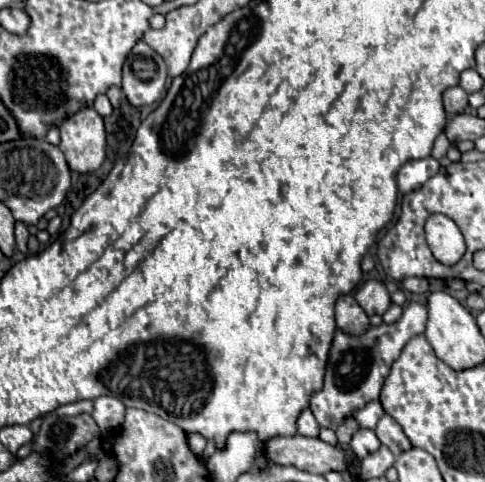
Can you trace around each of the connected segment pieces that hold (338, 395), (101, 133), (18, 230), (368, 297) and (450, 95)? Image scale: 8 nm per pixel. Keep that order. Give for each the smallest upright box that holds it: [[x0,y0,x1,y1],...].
[[311,302,427,430],[61,108,105,172],[15,222,29,254],[355,280,391,316],[443,86,467,116]]

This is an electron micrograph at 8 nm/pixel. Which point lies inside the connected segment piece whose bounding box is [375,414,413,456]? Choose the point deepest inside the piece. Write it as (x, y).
(388, 431)

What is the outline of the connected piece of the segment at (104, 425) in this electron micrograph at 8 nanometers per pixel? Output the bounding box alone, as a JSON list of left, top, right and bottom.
[93,396,125,436]

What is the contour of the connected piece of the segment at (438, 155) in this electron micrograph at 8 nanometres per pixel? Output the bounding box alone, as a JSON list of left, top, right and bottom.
[431,132,449,160]

